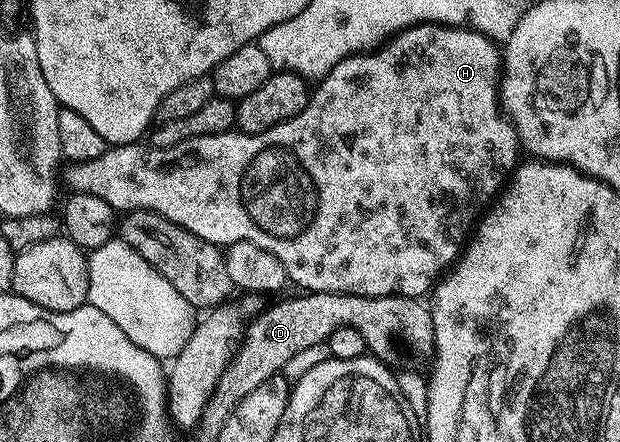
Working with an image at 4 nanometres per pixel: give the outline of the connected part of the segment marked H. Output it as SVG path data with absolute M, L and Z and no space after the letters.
M416 24L415 27L408 28L404 32L397 32L395 36L391 37L391 39L381 44L379 48L371 52L366 52L359 56L351 56L342 62L338 62L338 66L331 68L331 70L323 76L319 83L315 85L314 91L311 95L309 95L306 110L302 110L302 114L298 114L294 118L290 118L278 126L270 126L270 130L259 132L258 134L250 134L249 132L233 130L230 132L223 132L222 134L214 134L213 136L199 136L198 138L190 138L186 142L178 142L178 146L170 146L169 148L154 148L147 142L108 146L105 147L105 150L100 157L90 158L89 161L69 163L67 165L68 169L66 169L67 167L63 169L62 180L63 183L65 180L65 182L69 184L69 189L71 189L72 192L94 194L94 198L102 198L102 202L110 202L110 206L115 208L117 213L127 214L130 212L153 212L159 216L165 216L167 220L174 222L178 226L182 226L186 230L190 230L190 234L198 234L198 238L206 238L206 242L210 242L211 244L227 246L234 242L242 242L243 240L246 242L254 242L254 246L262 246L262 250L270 250L270 254L274 254L278 258L278 262L282 262L284 264L284 269L286 270L289 281L291 281L293 285L296 283L297 286L300 287L298 289L307 290L309 293L340 292L342 295L360 295L369 297L410 296L420 298L424 296L423 292L431 293L433 291L434 285L441 279L442 273L445 269L447 269L449 265L451 265L453 261L459 257L462 251L462 245L469 239L470 233L473 231L478 217L489 207L489 205L493 203L494 197L501 191L506 177L517 167L518 159L516 160L516 152L518 153L518 137L515 128L512 126L512 121L504 115L498 99L498 77L501 75L501 72L501 49L497 47L490 37L485 36L484 33L475 31L467 26Z

